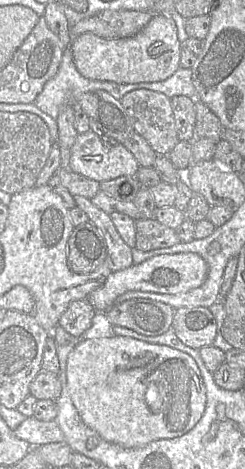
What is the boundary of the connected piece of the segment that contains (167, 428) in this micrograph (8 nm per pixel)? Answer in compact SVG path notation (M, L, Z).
M127 336L87 339L68 355L67 389L86 426L123 448L179 437L200 420L206 388L200 369L187 353Z

